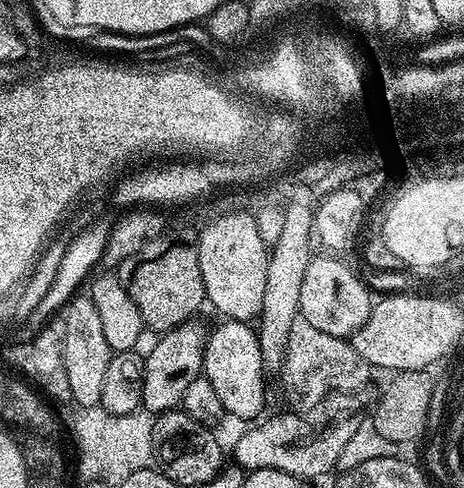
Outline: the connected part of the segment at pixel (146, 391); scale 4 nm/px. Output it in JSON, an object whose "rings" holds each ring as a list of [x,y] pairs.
{"rings":[[[199,319],[187,320],[163,333],[153,348],[144,356],[144,385],[140,403],[143,411],[153,414],[171,412],[184,403],[186,389],[194,378],[202,375],[204,370],[204,347],[208,341],[209,329],[199,324]]]}

